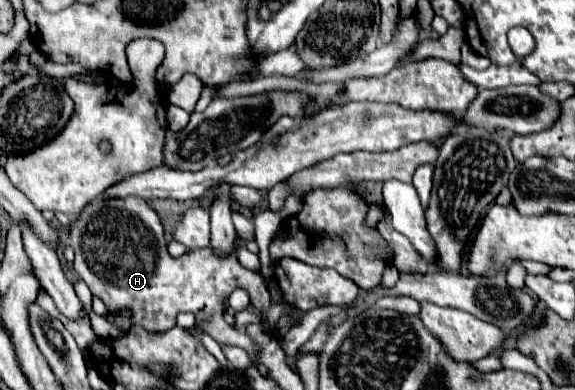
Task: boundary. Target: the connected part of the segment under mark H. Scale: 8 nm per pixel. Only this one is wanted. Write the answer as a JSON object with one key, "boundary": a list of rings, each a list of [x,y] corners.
{"boundary":[[[99,197],[85,205],[79,217],[67,227],[67,233],[75,249],[73,267],[91,293],[101,297],[109,311],[129,307],[133,311],[131,321],[147,327],[147,331],[169,331],[177,313],[189,311],[195,315],[195,325],[217,343],[233,345],[231,327],[219,313],[223,311],[223,301],[229,299],[235,289],[245,289],[249,295],[269,299],[271,305],[271,295],[263,277],[245,269],[237,259],[237,249],[243,245],[239,235],[229,255],[217,255],[209,245],[187,251],[181,257],[171,257],[159,215],[139,197]]]}

